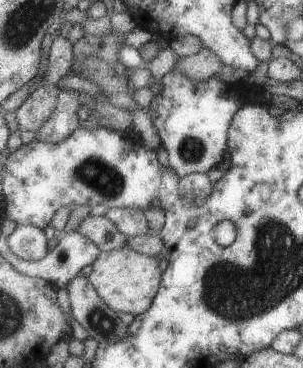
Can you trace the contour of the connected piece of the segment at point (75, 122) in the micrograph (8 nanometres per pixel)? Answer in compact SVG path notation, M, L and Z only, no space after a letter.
M60 91L55 111L53 111L53 115L50 116L50 119L46 121L43 127L36 132L36 140L57 144L68 139L69 135L72 135L73 131L80 127L81 121L79 120L79 115L77 115L77 111L81 107L79 103L80 94L79 91Z

